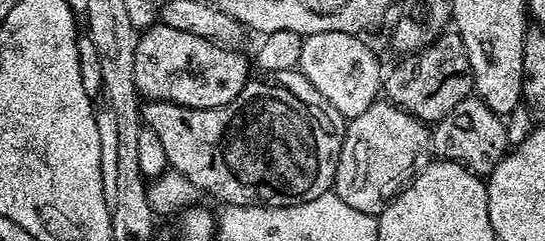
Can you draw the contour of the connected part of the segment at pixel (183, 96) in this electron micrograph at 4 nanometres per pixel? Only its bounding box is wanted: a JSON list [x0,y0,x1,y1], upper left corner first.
[133,24,249,110]

